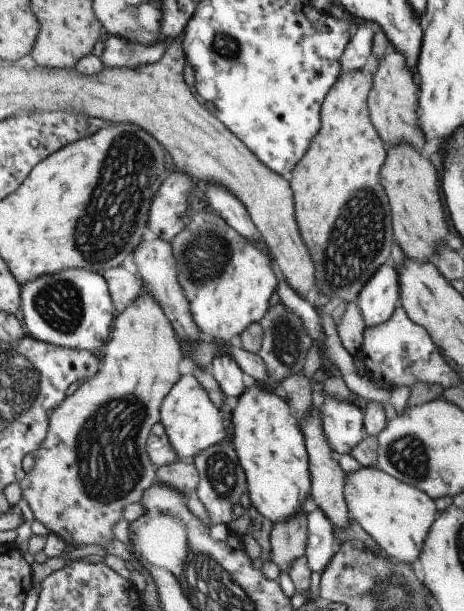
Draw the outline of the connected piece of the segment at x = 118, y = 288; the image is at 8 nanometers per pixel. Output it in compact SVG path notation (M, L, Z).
M123 266L103 271L108 282L109 294L116 309L116 314L122 313L126 307L142 295L143 283L139 276L126 271Z

